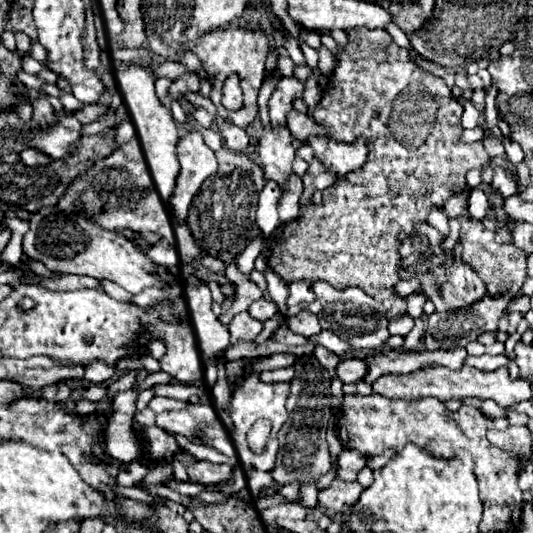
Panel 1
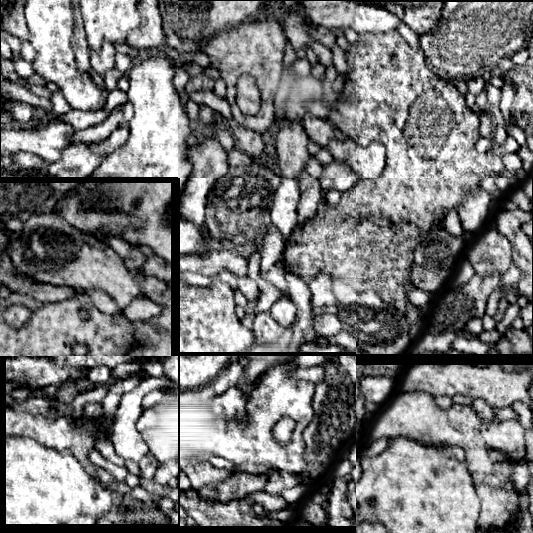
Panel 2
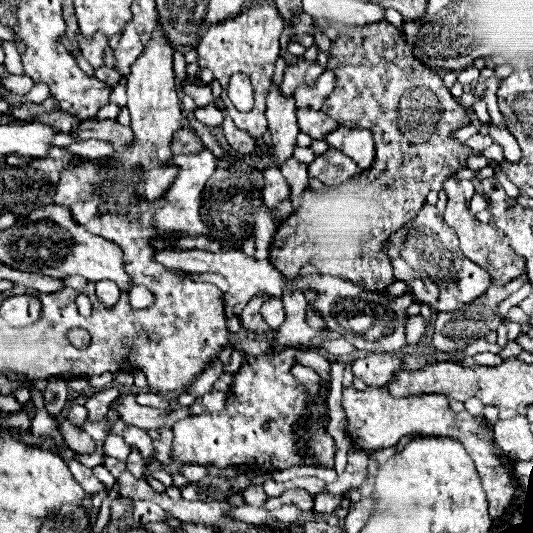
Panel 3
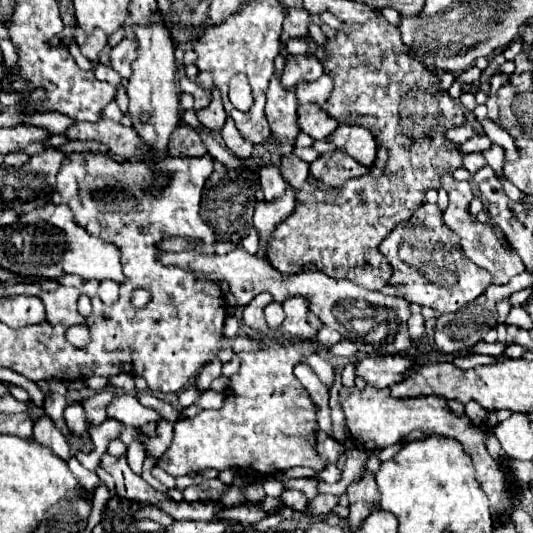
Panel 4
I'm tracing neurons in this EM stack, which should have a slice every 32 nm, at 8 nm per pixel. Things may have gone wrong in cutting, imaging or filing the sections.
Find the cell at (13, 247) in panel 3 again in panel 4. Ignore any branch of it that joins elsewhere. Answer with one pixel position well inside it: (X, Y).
(40, 244)

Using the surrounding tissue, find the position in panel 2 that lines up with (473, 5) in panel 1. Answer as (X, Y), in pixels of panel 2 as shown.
(485, 11)

